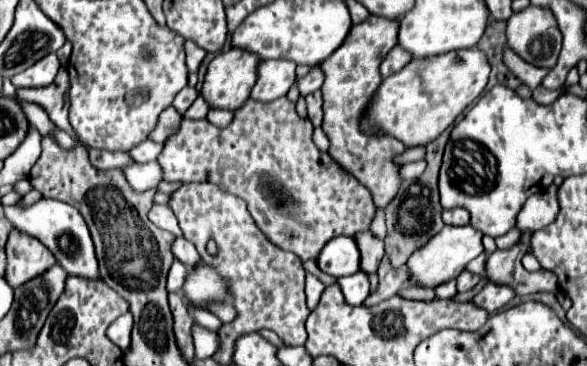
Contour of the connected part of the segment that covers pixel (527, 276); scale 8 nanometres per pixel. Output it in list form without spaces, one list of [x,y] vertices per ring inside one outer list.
[[[523,234],[521,244],[509,250],[497,250],[489,254],[485,264],[485,276],[493,284],[505,284],[519,296],[533,292],[557,292],[557,278],[553,272],[527,272],[521,264],[527,252],[531,234]]]

